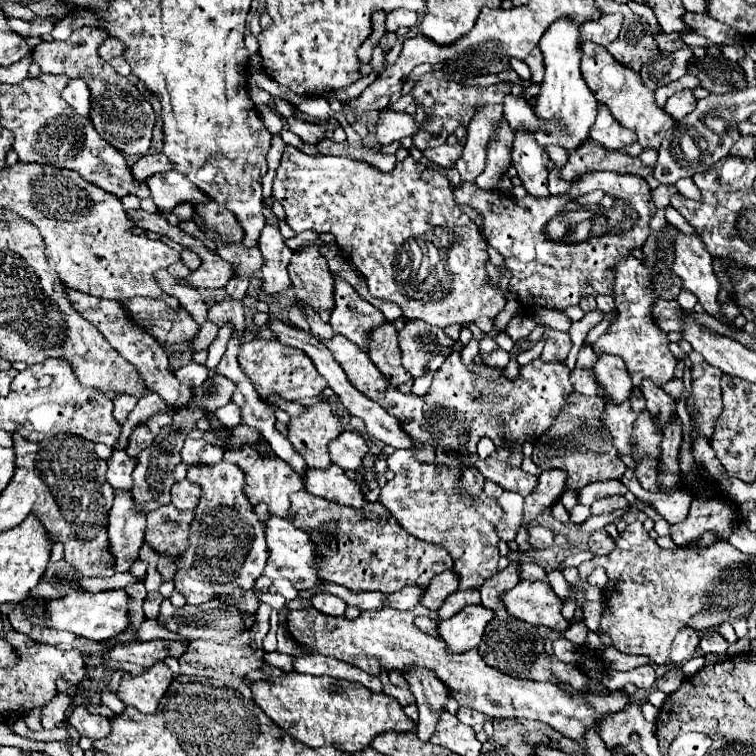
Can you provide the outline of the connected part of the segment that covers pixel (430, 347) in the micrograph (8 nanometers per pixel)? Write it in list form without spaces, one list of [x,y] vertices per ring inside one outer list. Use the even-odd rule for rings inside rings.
[[[408,321],[398,333],[398,343],[402,351],[402,367],[412,373],[412,377],[424,375],[428,363],[454,341],[444,335],[440,327],[432,327],[424,321]]]

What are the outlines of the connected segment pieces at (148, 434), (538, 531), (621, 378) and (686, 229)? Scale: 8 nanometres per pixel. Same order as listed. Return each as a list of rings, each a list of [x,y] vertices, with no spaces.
[[[142,423],[142,425],[138,425],[138,427],[132,431],[126,453],[128,453],[132,459],[136,459],[142,449],[146,449],[146,447],[152,445],[152,441],[154,441],[154,433],[148,429],[146,423]]]
[[[540,525],[530,527],[530,545],[534,549],[550,547],[552,545],[552,537],[554,537],[554,533],[550,529],[546,529],[546,527],[540,527]]]
[[[600,355],[594,363],[594,373],[596,379],[600,381],[604,393],[610,399],[616,401],[626,401],[632,393],[632,381],[630,375],[624,367],[624,361],[616,355]]]
[[[668,207],[668,209],[666,209],[666,219],[668,219],[672,225],[676,225],[684,235],[694,235],[694,227],[692,227],[674,207]]]

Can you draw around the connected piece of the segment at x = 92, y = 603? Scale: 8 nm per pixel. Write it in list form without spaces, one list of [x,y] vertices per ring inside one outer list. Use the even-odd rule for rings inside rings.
[[[68,591],[66,597],[46,601],[44,617],[32,615],[32,623],[42,625],[46,629],[64,629],[74,633],[76,637],[86,637],[92,641],[108,641],[120,635],[128,625],[128,595],[126,591],[100,591],[100,593],[76,593]]]

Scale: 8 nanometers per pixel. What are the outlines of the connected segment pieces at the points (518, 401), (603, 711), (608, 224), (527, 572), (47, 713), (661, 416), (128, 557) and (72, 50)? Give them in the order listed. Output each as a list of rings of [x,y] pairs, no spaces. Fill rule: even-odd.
[[[334,335],[328,341],[320,339],[320,343],[328,347],[336,363],[344,369],[348,381],[360,393],[394,415],[402,423],[404,431],[412,435],[412,439],[424,443],[424,451],[416,451],[420,459],[432,459],[432,463],[448,463],[452,467],[456,467],[456,455],[460,455],[460,451],[476,453],[476,443],[486,435],[498,447],[508,447],[512,451],[510,465],[520,467],[524,441],[528,437],[536,439],[540,431],[546,431],[548,423],[556,419],[556,411],[560,411],[560,407],[564,405],[564,395],[568,395],[570,391],[570,371],[562,363],[544,363],[542,359],[534,359],[532,363],[520,367],[520,375],[514,381],[508,381],[502,375],[502,369],[488,365],[476,367],[474,373],[468,373],[462,365],[460,352],[457,352],[449,355],[444,365],[436,371],[434,381],[424,395],[404,395],[396,387],[392,387],[380,375],[380,371],[376,371],[370,357],[352,341],[344,339],[342,335]]]
[[[416,605],[408,611],[362,611],[360,617],[352,621],[346,617],[310,613],[312,609],[302,611],[302,615],[298,617],[292,617],[290,613],[286,625],[288,633],[292,637],[298,637],[298,645],[310,647],[314,655],[318,653],[326,657],[336,657],[374,677],[378,677],[382,669],[388,673],[398,671],[400,675],[406,675],[412,669],[430,669],[448,687],[450,695],[458,701],[460,707],[468,707],[496,719],[524,717],[532,721],[542,721],[574,741],[584,741],[588,729],[594,729],[598,733],[598,721],[604,715],[618,713],[628,703],[628,695],[622,691],[614,691],[606,697],[598,697],[592,693],[572,695],[552,683],[532,683],[528,679],[512,679],[510,675],[500,675],[500,671],[492,671],[484,663],[476,649],[460,655],[448,655],[438,637],[430,637],[414,625],[414,617],[418,615],[439,616],[438,611],[428,611],[422,605]]]
[[[584,173],[576,181],[570,183],[570,189],[564,195],[548,195],[548,197],[526,197],[512,199],[512,197],[500,197],[492,191],[474,191],[472,201],[468,199],[468,205],[476,207],[476,211],[482,215],[482,233],[486,241],[504,257],[508,269],[512,271],[510,279],[510,293],[518,295],[520,303],[526,307],[548,307],[562,311],[568,305],[578,305],[582,295],[612,295],[614,287],[614,261],[620,261],[630,255],[632,249],[638,249],[644,245],[644,239],[648,237],[648,223],[654,215],[654,203],[650,197],[650,187],[640,175],[622,175],[622,173]],[[604,197],[616,199],[612,207],[604,205]],[[476,201],[512,201],[516,207],[476,207]],[[556,235],[564,239],[564,235],[578,235],[580,241],[576,243],[564,243],[556,241]]]
[[[522,563],[522,567],[520,567],[520,575],[522,575],[522,579],[530,579],[530,581],[546,581],[548,583],[548,573],[540,567],[540,565],[536,565],[536,563]]]
[[[58,693],[44,709],[42,709],[42,727],[44,729],[54,729],[58,723],[66,719],[66,709],[72,705],[74,695],[70,693]]]
[[[650,379],[642,381],[640,391],[642,391],[642,397],[646,399],[646,409],[654,417],[656,425],[660,425],[664,429],[664,425],[670,421],[672,413],[676,411],[674,399],[666,391],[662,391],[658,385],[654,385]]]
[[[118,491],[114,505],[108,513],[108,551],[114,557],[114,571],[130,571],[132,563],[138,559],[138,551],[144,545],[146,517],[140,511],[132,511],[132,493]]]
[[[80,27],[76,29],[68,41],[52,41],[40,43],[32,51],[34,63],[40,65],[42,73],[50,75],[70,75],[86,79],[86,85],[92,93],[90,119],[98,131],[98,135],[116,147],[124,155],[146,155],[152,139],[154,127],[154,109],[150,101],[132,85],[126,77],[120,77],[110,63],[102,61],[98,55],[98,45],[108,37],[108,31],[98,27]]]

